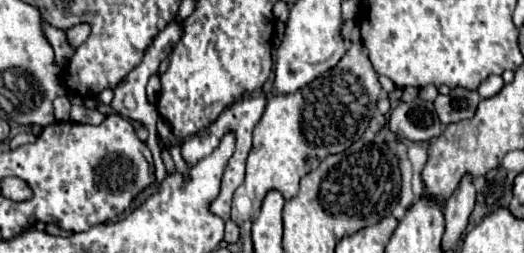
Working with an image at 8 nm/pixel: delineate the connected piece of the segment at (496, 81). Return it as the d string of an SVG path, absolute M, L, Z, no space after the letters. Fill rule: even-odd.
M490 75L488 79L484 79L482 83L480 83L480 87L478 87L478 93L480 93L480 97L492 97L492 95L496 95L500 89L504 87L504 81L502 81L502 77L500 75Z

